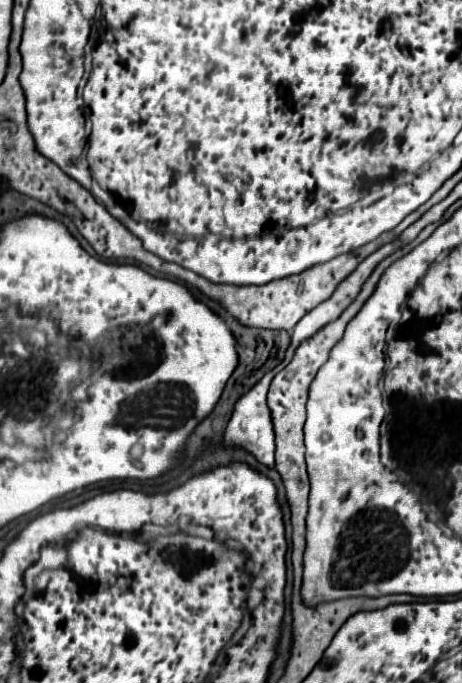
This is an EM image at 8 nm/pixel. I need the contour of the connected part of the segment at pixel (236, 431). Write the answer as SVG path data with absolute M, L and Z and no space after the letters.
M294 330L294 334L292 334L292 346L288 348L286 360L284 360L276 370L272 370L272 374L266 374L252 390L248 390L248 394L244 394L244 398L240 398L240 402L236 402L234 412L232 412L232 416L230 416L230 422L228 422L228 426L226 426L226 444L228 444L228 446L230 446L230 444L236 444L236 446L246 448L248 452L252 452L252 454L256 456L258 462L262 462L262 464L266 464L266 466L274 466L274 426L272 426L272 414L270 414L270 410L268 410L268 400L266 400L266 396L268 396L268 388L270 388L272 378L276 376L278 370L282 370L282 368L290 362L294 350L298 348L298 346L294 346L294 344L296 344L296 330Z

